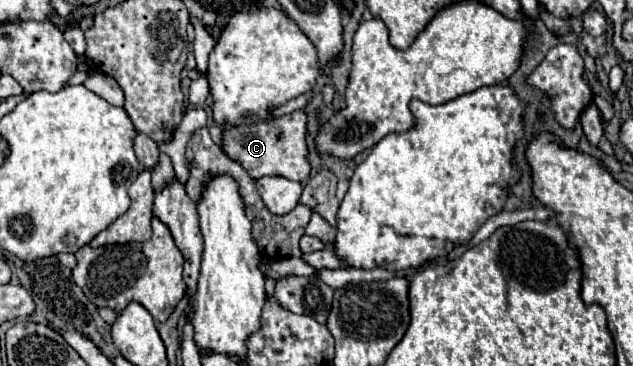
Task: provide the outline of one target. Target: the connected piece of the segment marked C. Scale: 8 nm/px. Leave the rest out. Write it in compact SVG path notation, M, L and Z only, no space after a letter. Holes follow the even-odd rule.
M293 111L289 115L275 117L261 125L243 125L237 129L225 127L223 151L233 161L241 163L253 179L261 179L267 175L281 175L291 181L305 181L311 173L309 151L307 151L307 141L305 141L307 119L309 119L309 115L305 111ZM277 133L281 135L279 139L277 139Z

